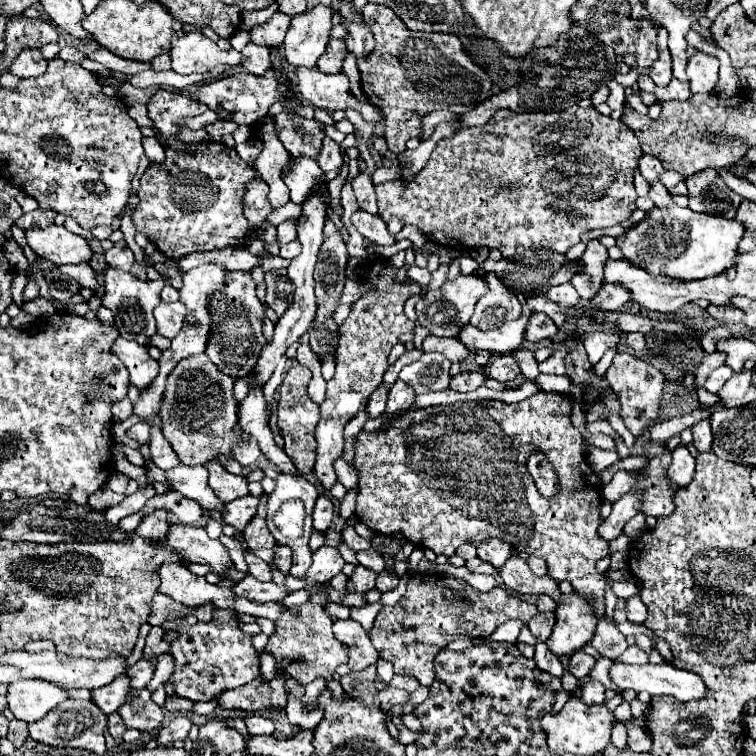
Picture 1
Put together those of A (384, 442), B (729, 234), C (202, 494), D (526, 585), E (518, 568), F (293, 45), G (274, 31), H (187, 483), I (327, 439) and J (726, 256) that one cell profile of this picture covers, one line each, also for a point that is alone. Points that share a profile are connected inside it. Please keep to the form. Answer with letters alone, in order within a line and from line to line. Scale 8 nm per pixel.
A
B J
C H
D E
F
G
I

